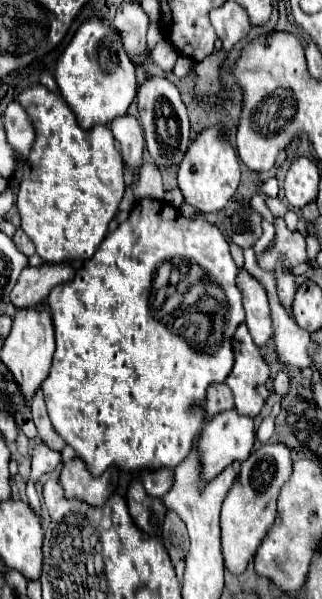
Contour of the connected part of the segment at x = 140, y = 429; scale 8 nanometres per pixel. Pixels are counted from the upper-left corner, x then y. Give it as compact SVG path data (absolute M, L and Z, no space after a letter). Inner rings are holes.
M145 199L145 201L137 201L135 207L131 209L127 221L119 223L121 231L113 231L105 237L105 241L101 243L101 249L97 249L97 255L93 259L89 259L75 275L73 281L65 283L65 285L57 285L53 289L53 293L49 293L49 297L45 299L45 305L49 307L51 311L51 317L53 317L53 329L55 329L55 343L57 343L57 349L55 349L55 355L53 355L53 365L51 365L51 371L49 371L49 377L43 381L41 385L41 391L45 393L43 399L45 399L45 405L47 405L47 413L49 413L49 419L55 427L55 431L67 441L67 445L71 445L77 453L77 457L81 461L85 461L85 467L89 469L91 475L101 475L107 467L115 465L119 467L121 471L129 471L133 475L139 475L141 471L145 469L161 469L161 467L177 467L189 453L191 453L191 447L193 447L193 441L199 437L201 429L203 429L203 423L205 423L205 411L203 411L203 401L205 401L205 393L211 385L215 383L223 383L225 377L229 375L229 371L233 369L233 333L237 329L237 325L241 325L245 321L245 311L241 307L241 291L239 287L235 285L235 277L237 277L237 265L233 263L231 259L231 253L229 253L229 245L227 245L227 239L225 235L211 223L207 223L205 219L201 217L195 217L195 219L185 219L173 205L169 203L161 203L161 201L151 201L151 199ZM175 261L185 261L185 263L195 263L199 265L207 277L211 281L215 281L227 295L227 301L229 301L229 307L227 307L227 319L215 319L211 313L199 313L189 307L181 307L175 297L171 297L171 289L175 287L175 281L171 281L171 273L175 271Z

